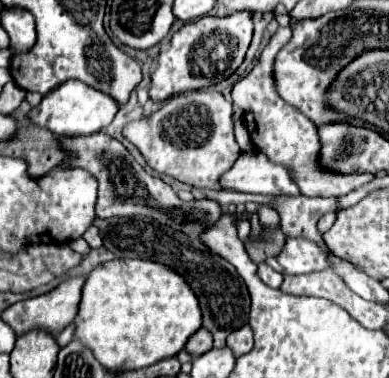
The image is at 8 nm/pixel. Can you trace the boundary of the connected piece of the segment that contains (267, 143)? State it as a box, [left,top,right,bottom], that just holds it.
[233,26,373,196]

